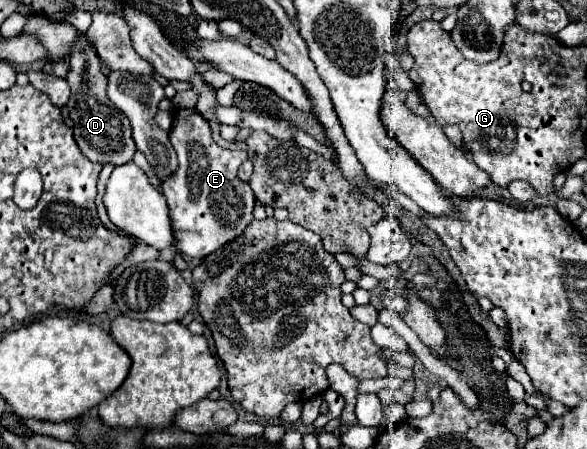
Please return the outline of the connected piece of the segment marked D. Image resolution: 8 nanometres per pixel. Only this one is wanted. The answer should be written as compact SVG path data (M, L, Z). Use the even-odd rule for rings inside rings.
M83 37L79 45L81 49L71 51L71 57L69 57L71 67L67 73L67 81L71 85L71 101L67 103L67 107L69 107L69 117L75 123L73 125L75 141L89 161L113 163L113 165L129 163L135 153L131 123L127 115L121 113L107 97L107 75L101 69L101 59L95 53L91 41Z

